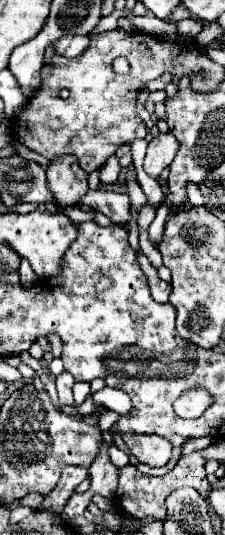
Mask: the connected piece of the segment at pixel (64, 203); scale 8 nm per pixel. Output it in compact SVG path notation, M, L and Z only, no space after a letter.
M75 156L55 158L47 168L47 186L61 208L79 206L87 188L87 174L75 162Z

